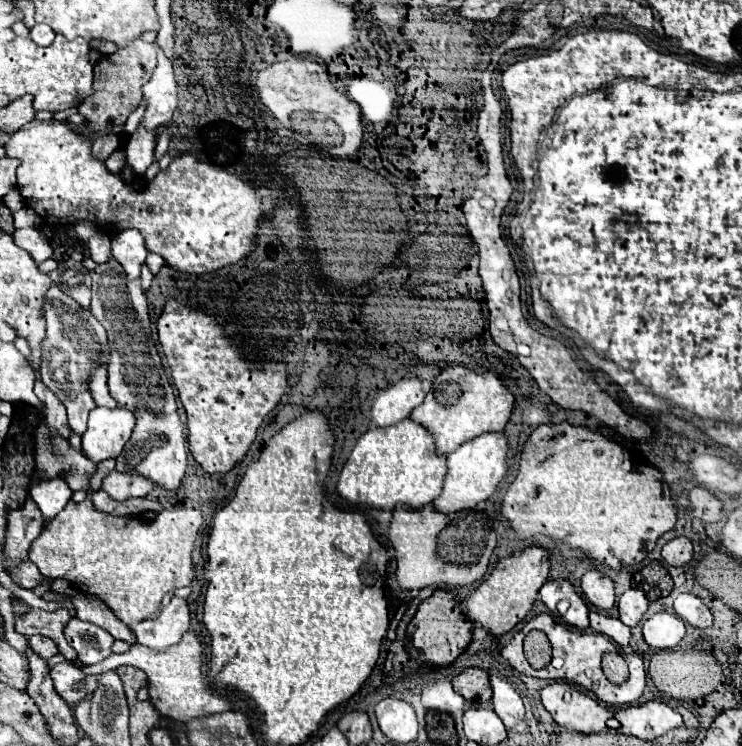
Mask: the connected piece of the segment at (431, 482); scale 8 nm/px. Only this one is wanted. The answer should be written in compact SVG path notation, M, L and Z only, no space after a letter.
M405 418L385 430L369 430L357 440L339 474L337 494L351 504L369 506L375 510L393 510L397 504L419 510L437 498L443 476L445 456L435 452L433 436L423 426Z

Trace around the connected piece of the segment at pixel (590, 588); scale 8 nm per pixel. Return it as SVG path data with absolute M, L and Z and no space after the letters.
M589 570L581 578L581 590L585 598L601 612L607 612L615 604L615 592L613 592L613 582L609 576L601 574L599 570Z

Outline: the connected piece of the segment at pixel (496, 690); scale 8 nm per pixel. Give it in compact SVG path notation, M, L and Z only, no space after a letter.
M493 676L491 678L491 688L493 688L493 708L497 712L497 716L503 720L505 728L511 730L513 726L517 726L523 716L525 716L525 708L523 708L523 700L521 696L513 690L513 686L503 680L503 678L497 678Z

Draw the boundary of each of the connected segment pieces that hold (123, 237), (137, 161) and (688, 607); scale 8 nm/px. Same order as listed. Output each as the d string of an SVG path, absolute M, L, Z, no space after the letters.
M121 232L119 236L115 236L111 240L111 252L113 256L117 256L129 278L137 278L141 274L141 264L145 262L147 248L139 232Z
M141 126L131 134L125 154L127 164L133 168L135 174L145 174L145 170L153 164L153 150L155 150L155 134L145 134Z
M679 594L673 602L673 612L685 624L695 626L695 628L707 628L713 622L713 616L711 616L709 608L693 594Z

